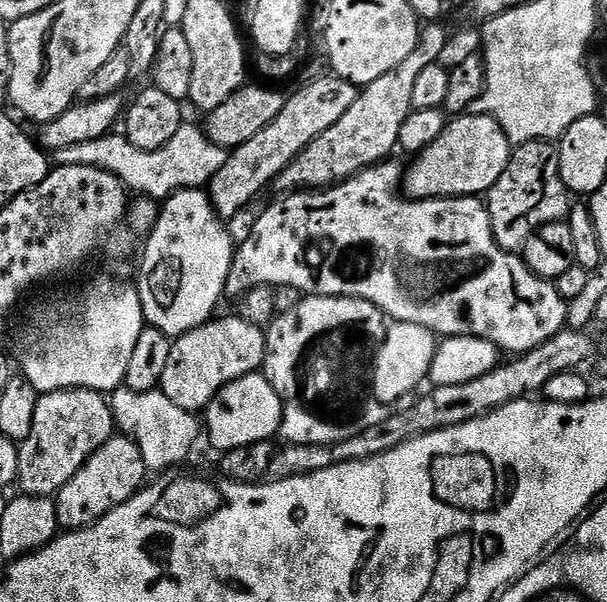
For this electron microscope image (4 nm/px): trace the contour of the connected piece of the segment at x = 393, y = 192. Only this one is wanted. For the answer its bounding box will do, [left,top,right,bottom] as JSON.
[226,158,568,353]

